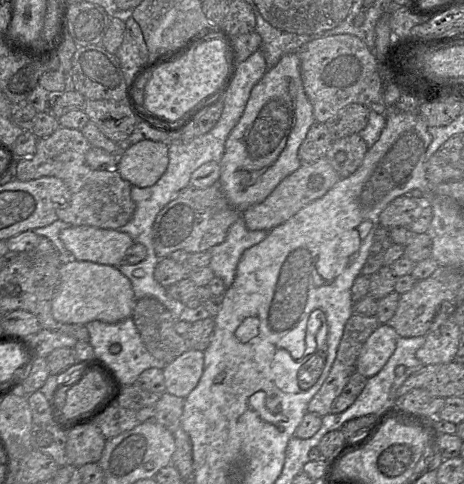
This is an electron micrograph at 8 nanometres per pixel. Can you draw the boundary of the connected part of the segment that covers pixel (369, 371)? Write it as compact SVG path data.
M380 323L362 345L355 371L366 378L379 372L394 352L397 338L396 331L388 323Z

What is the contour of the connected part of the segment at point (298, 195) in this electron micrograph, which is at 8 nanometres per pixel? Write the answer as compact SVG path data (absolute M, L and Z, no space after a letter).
M326 157L312 163L302 163L296 171L284 178L264 201L241 211L241 217L249 230L269 232L276 226L286 222L307 204L321 198L340 179L339 174L334 170Z

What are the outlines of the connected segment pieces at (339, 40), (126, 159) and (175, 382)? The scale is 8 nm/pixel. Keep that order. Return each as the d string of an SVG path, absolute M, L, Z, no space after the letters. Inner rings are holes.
M351 34L322 37L304 44L296 53L300 59L304 90L313 106L316 122L327 122L352 103L386 114L379 62L361 39Z
M142 140L122 152L118 157L117 171L132 186L147 188L160 179L168 163L166 143Z
M189 349L163 369L166 392L186 398L198 385L204 371L204 352Z

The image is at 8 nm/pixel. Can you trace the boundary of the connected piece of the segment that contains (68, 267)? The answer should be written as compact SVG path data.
M69 258L60 267L51 310L54 319L64 324L118 323L132 316L136 302L131 281L117 267Z

